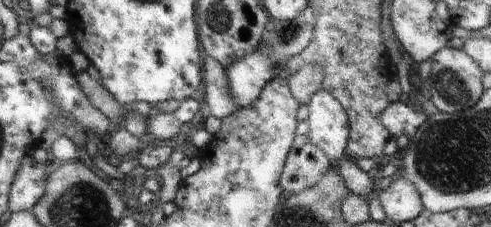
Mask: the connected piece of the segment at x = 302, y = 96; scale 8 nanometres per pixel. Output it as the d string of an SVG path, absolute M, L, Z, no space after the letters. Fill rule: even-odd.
M301 63L299 70L288 77L291 94L300 105L308 104L311 97L322 87L323 80L326 79L319 64L305 63Z

